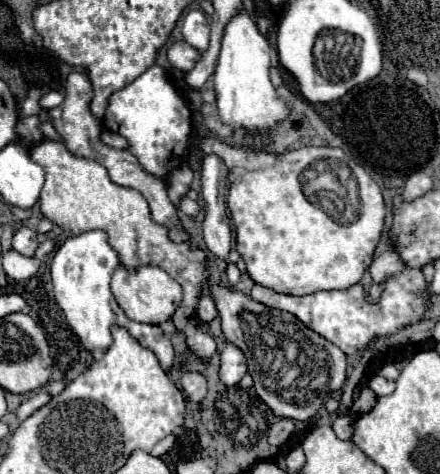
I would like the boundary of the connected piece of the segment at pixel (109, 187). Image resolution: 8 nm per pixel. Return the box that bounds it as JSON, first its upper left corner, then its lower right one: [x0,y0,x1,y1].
[29,139,217,361]

